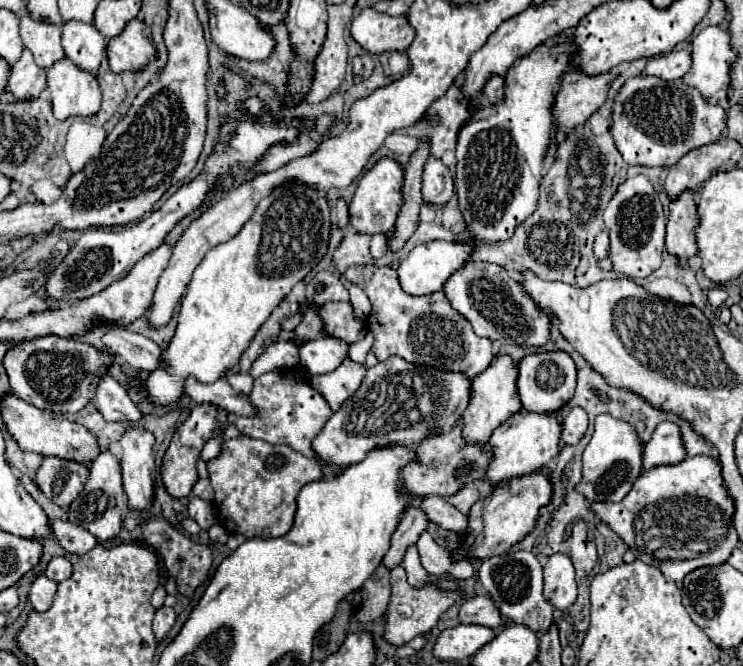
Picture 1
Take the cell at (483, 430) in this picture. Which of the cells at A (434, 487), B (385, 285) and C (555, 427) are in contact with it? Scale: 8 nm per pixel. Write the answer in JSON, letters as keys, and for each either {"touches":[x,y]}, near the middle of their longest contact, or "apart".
{"A":{"touches":[465,438]},"B":{"touches":[483,370]},"C":{"touches":[501,424]}}

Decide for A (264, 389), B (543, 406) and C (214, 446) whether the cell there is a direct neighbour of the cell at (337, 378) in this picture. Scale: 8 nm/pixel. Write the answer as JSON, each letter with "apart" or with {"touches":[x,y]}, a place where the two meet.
{"A":{"touches":[322,395]},"B":"apart","C":"apart"}

